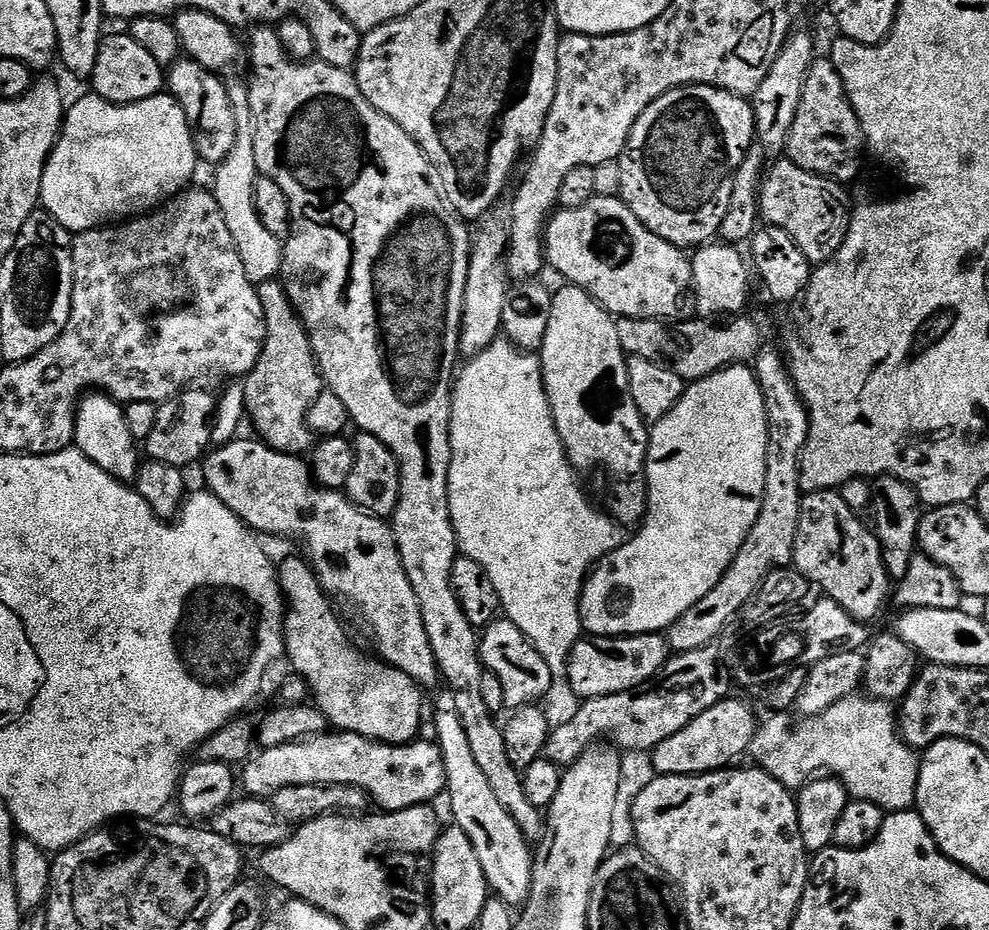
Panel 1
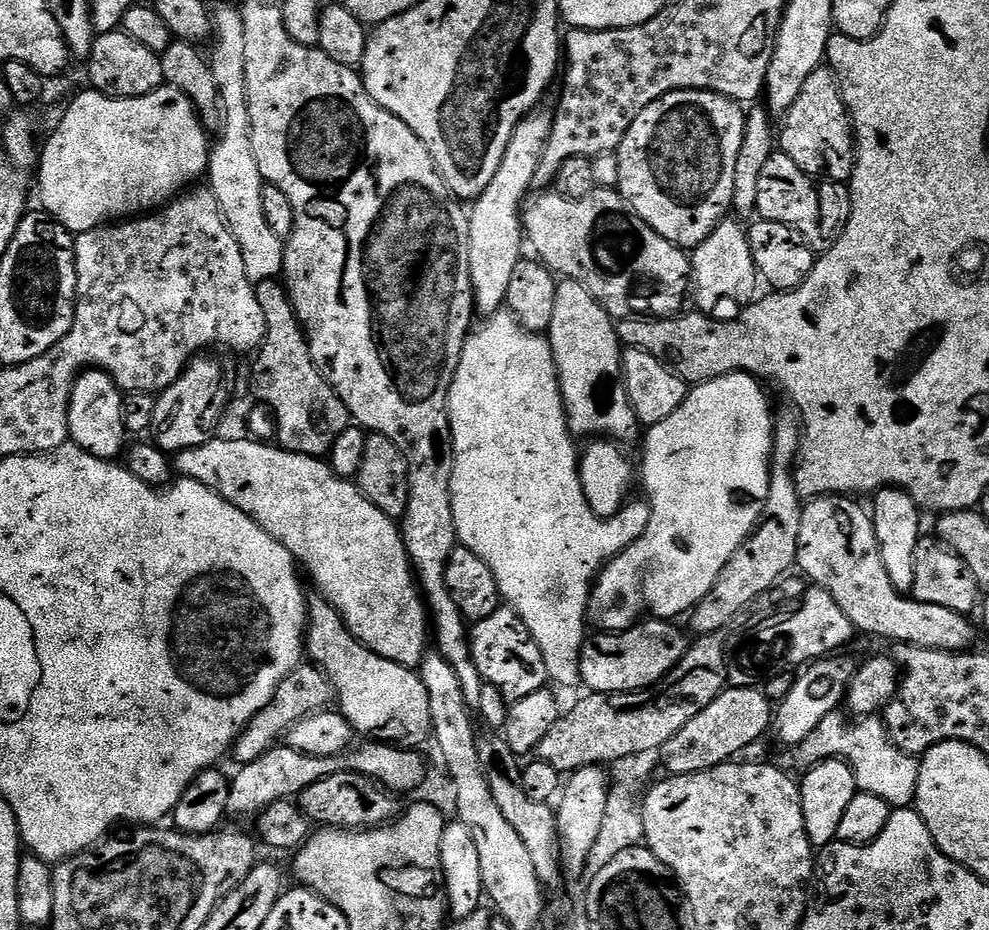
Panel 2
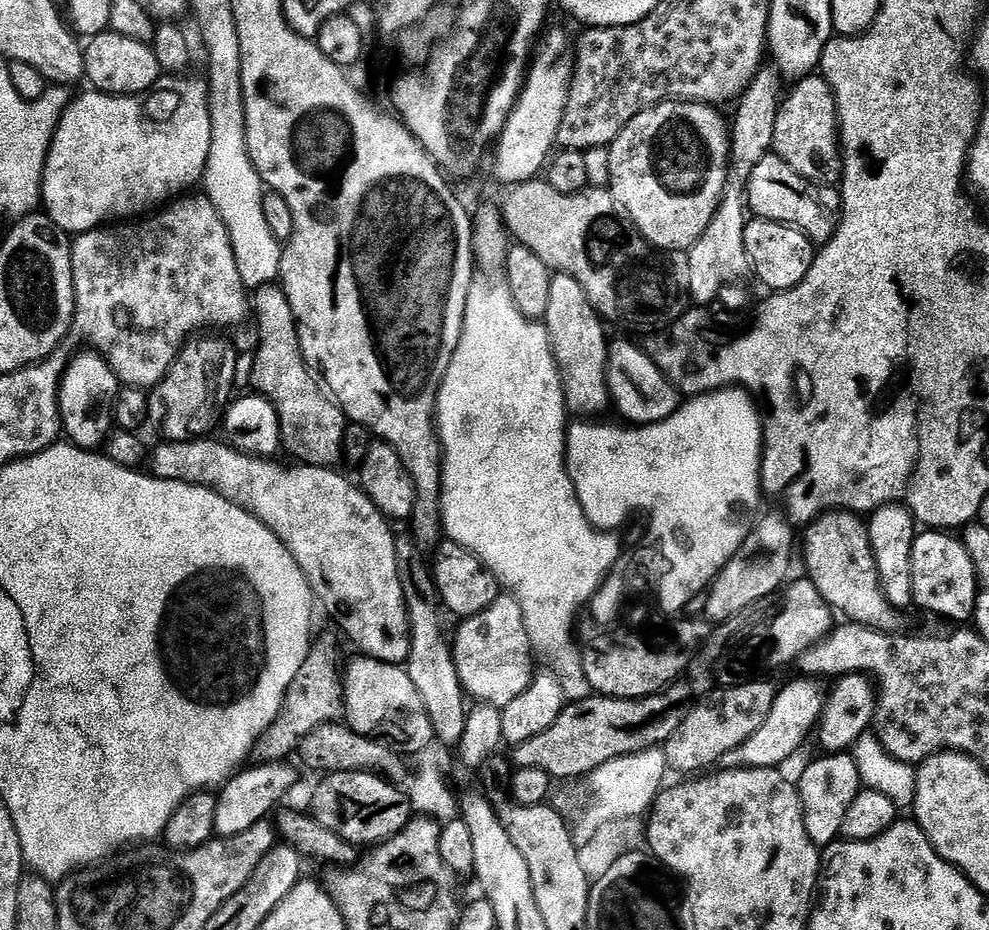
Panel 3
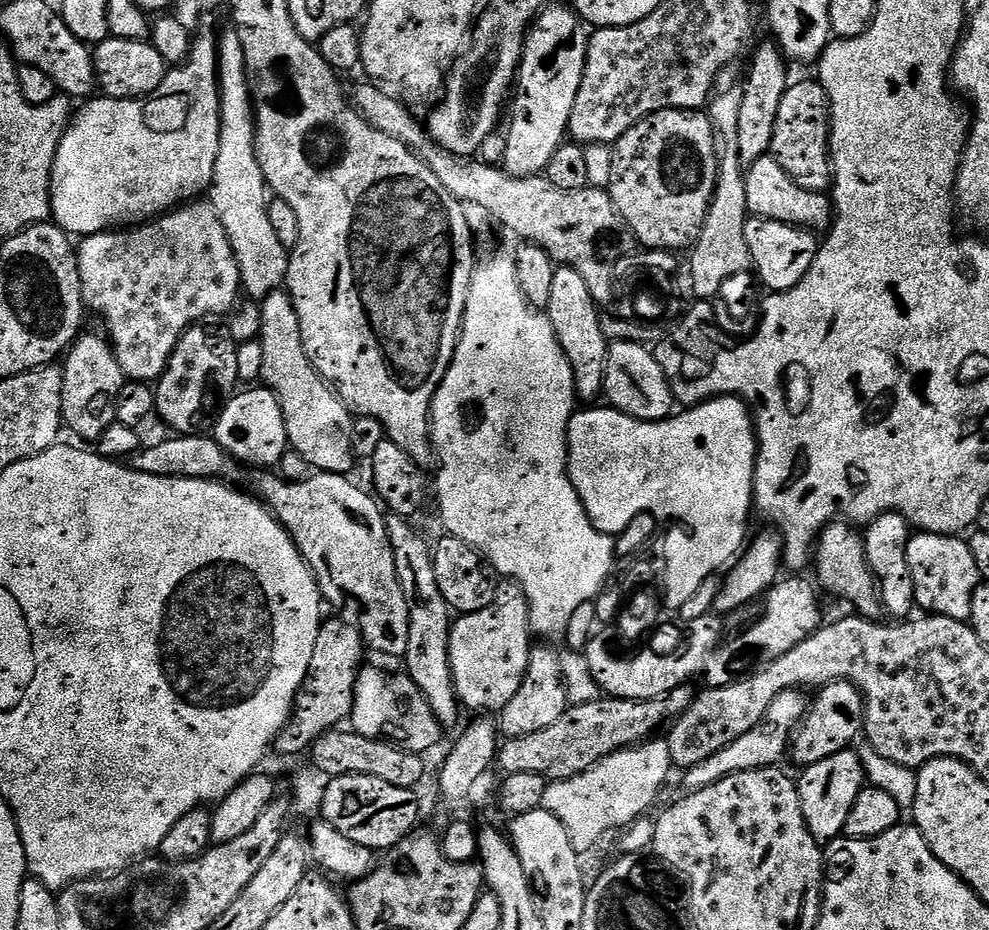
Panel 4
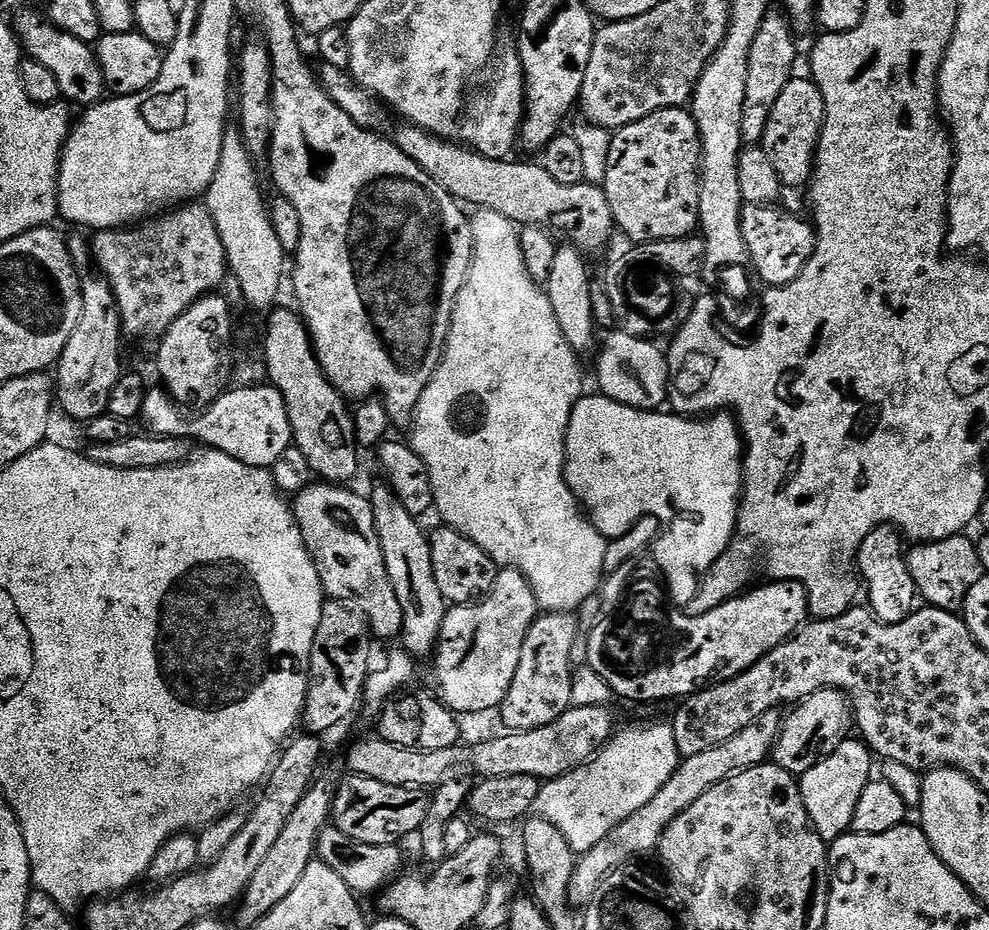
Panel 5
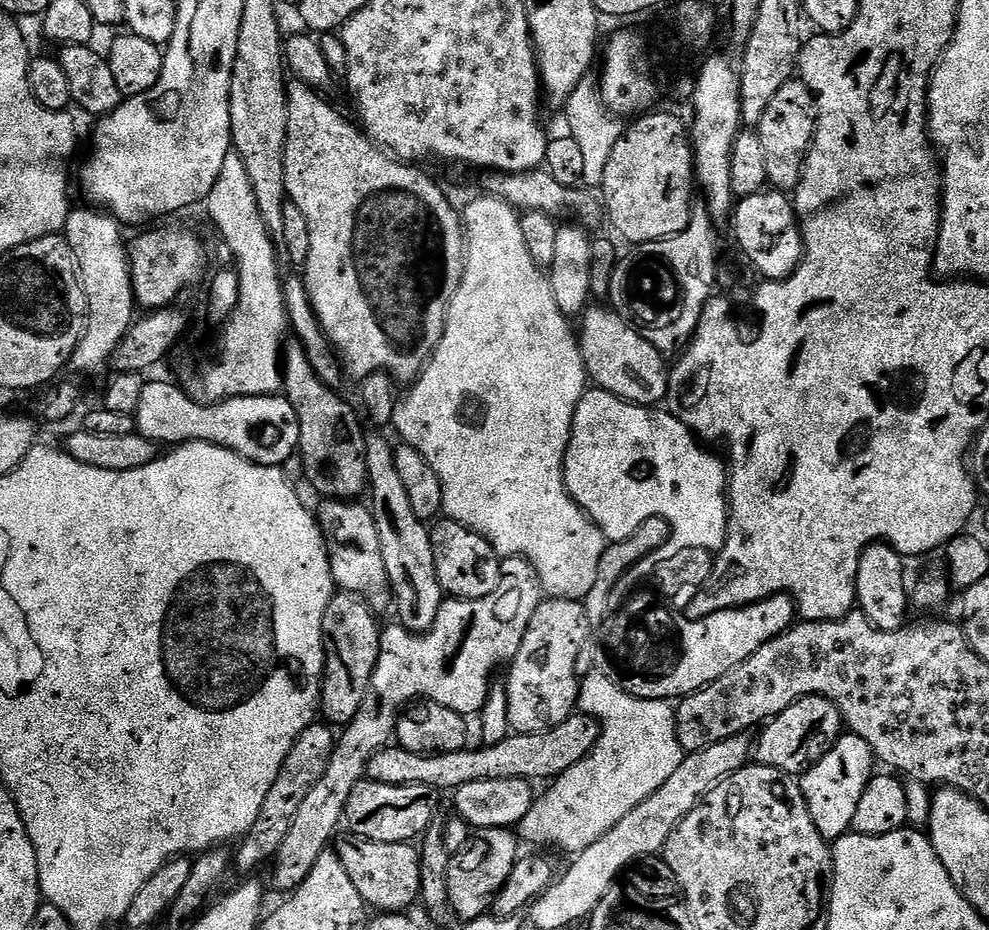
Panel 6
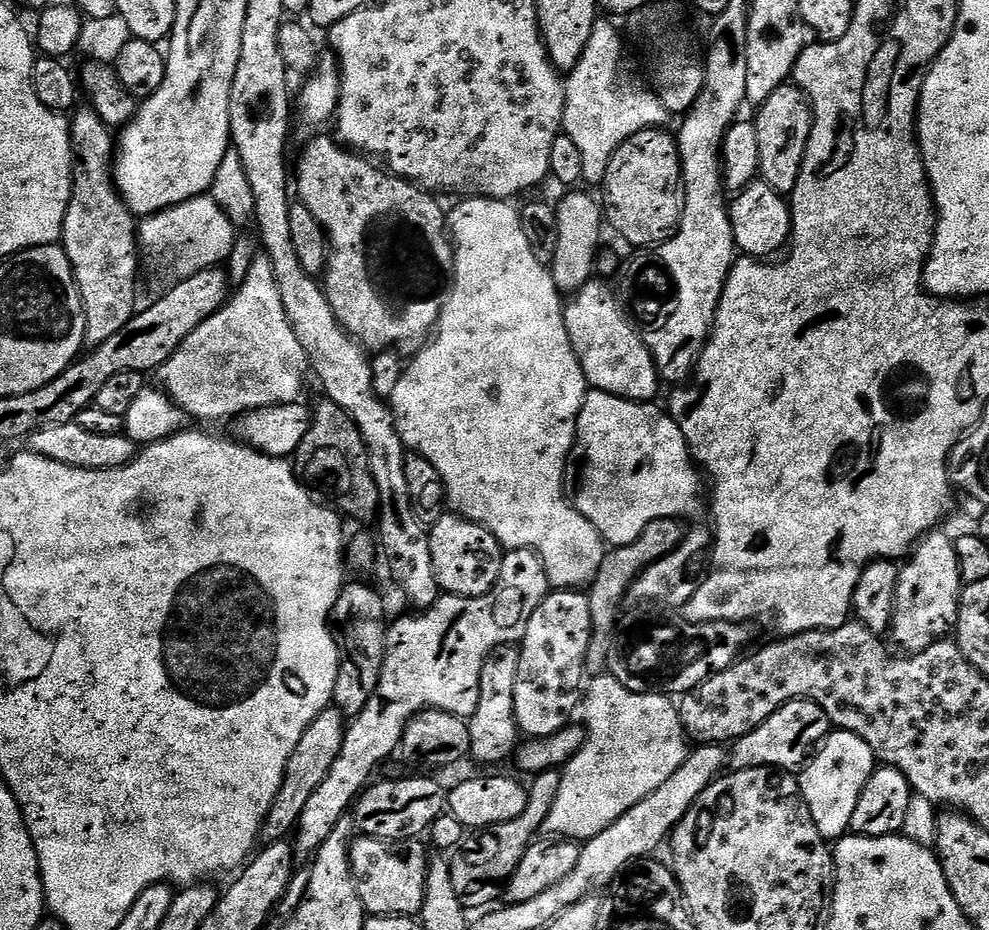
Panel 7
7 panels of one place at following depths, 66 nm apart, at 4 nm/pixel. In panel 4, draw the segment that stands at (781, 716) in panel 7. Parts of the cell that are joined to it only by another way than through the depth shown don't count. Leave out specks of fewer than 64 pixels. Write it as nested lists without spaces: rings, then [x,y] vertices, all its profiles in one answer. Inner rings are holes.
[[[835,680],[832,684],[823,685],[818,695],[820,697],[814,700],[790,744],[790,756],[800,766],[822,762],[822,758],[830,758],[830,754],[851,749],[855,745],[852,743],[861,739],[864,730],[866,701],[855,684],[848,680]]]

